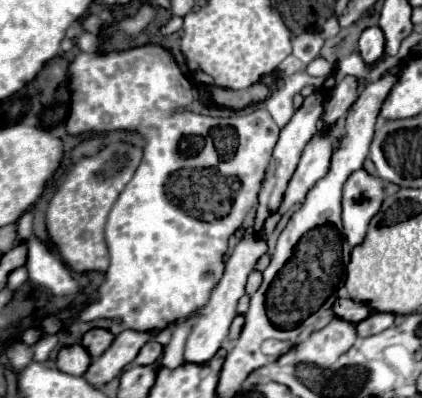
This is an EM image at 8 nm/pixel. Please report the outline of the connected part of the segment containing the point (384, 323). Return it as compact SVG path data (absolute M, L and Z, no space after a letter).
M373 312L369 314L369 318L365 318L365 322L357 322L355 330L359 338L367 338L373 334L379 334L383 330L387 330L393 324L395 316L393 314L383 314L383 312Z

